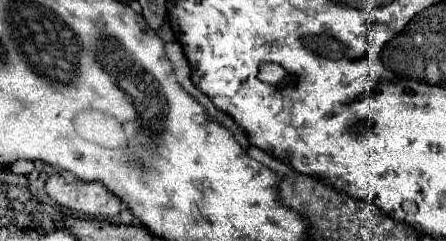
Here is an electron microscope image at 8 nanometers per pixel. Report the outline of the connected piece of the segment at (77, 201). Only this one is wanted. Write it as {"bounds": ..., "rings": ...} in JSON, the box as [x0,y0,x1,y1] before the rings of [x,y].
{"bounds":[45,175,123,217],"rings":[[[51,175],[45,183],[45,191],[63,209],[89,217],[115,217],[123,209],[123,203],[101,183],[67,183],[61,175]]]}

